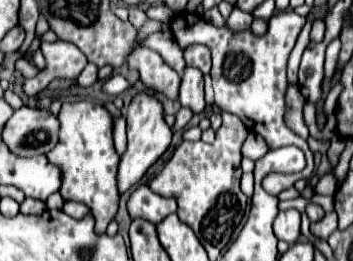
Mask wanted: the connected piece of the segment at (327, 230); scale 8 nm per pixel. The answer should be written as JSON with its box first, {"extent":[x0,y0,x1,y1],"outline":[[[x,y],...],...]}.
{"extent":[311,211,337,239],"outline":[[[335,211],[325,213],[325,217],[321,221],[317,221],[317,223],[311,225],[311,231],[317,237],[321,237],[321,239],[327,239],[335,229],[337,229],[337,215],[335,215]]]}

